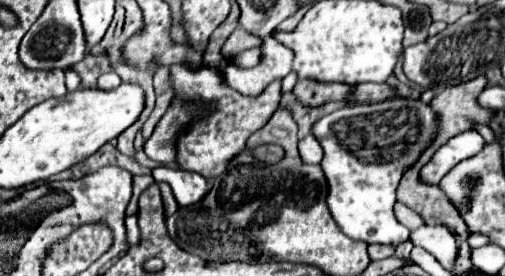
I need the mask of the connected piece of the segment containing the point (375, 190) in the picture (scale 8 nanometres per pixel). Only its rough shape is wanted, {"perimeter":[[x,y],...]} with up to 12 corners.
{"perimeter":[[414,97],[338,109],[322,143],[350,239],[400,245],[402,173],[440,117]]}

